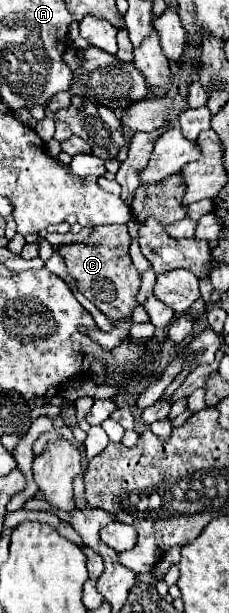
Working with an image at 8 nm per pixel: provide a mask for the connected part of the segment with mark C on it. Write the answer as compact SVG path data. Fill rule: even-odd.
M107 224L95 226L93 234L85 242L61 244L53 248L65 260L67 272L77 280L83 296L89 298L111 320L131 318L133 308L139 306L137 292L141 286L141 274L137 272L129 256L129 242L131 236L127 232L127 226Z

